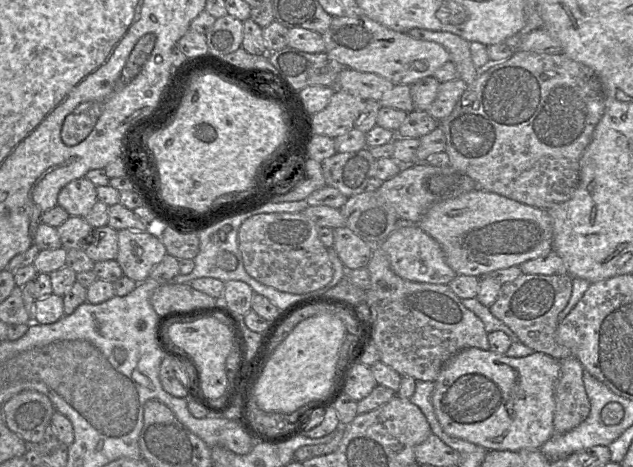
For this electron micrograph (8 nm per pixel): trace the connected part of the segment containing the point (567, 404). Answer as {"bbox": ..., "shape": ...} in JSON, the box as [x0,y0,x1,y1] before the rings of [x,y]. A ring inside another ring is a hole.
{"bbox":[554,357,590,434],"shape":[[[575,357],[560,361],[560,376],[555,385],[554,434],[566,433],[590,413],[590,401],[583,382],[583,366]]]}

